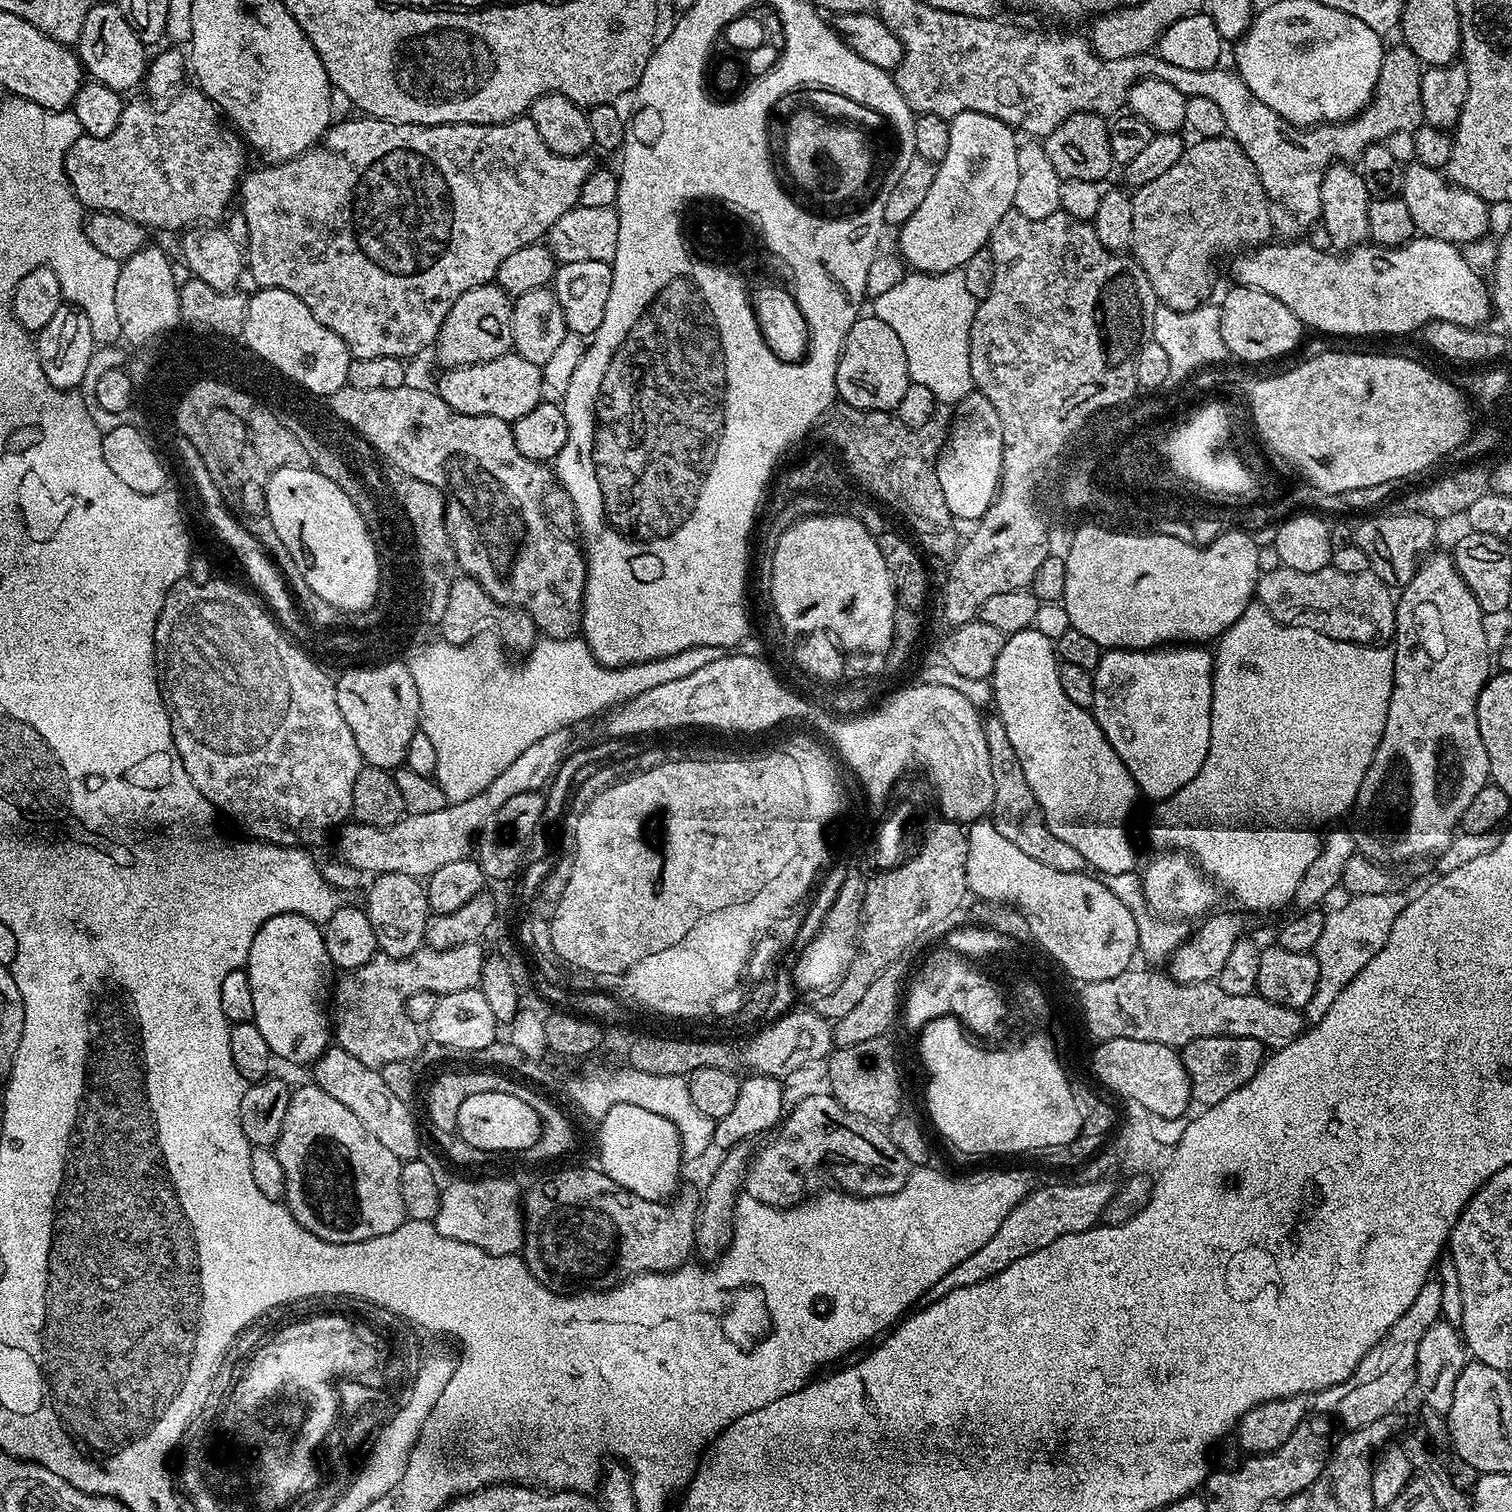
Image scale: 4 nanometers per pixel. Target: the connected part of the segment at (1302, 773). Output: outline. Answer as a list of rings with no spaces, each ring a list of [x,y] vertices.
[[[1259,602],[1246,606],[1242,618],[1238,618],[1234,626],[1224,631],[1216,646],[1212,661],[1210,750],[1206,754],[1206,762],[1202,762],[1202,770],[1194,774],[1189,784],[1182,786],[1182,790],[1174,793],[1169,800],[1163,801],[1162,808],[1165,808],[1165,812],[1161,814],[1160,821],[1153,826],[1152,836],[1158,843],[1164,844],[1160,846],[1165,849],[1188,853],[1199,864],[1201,872],[1215,881],[1226,893],[1228,889],[1236,888],[1236,860],[1260,860],[1260,856],[1268,856],[1268,852],[1264,852],[1264,844],[1260,844],[1260,852],[1248,852],[1248,848],[1240,844],[1240,836],[1248,836],[1248,828],[1252,828],[1256,820],[1292,820],[1292,824],[1316,824],[1316,820],[1324,822],[1324,816],[1329,816],[1332,822],[1336,822],[1347,808],[1349,811],[1355,805],[1362,778],[1374,758],[1386,726],[1386,714],[1393,686],[1394,652],[1388,646],[1353,644],[1351,640],[1331,640],[1326,638],[1326,634],[1318,634],[1318,630],[1278,624]]]

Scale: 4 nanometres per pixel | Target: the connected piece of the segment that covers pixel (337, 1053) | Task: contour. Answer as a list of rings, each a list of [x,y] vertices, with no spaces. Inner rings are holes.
[[[339,1046],[329,1047],[315,1061],[315,1068],[315,1084],[326,1090],[330,1098],[342,1102],[342,1106],[346,1106],[346,1110],[350,1110],[354,1118],[358,1118],[358,1122],[362,1122],[362,1126],[366,1126],[366,1130],[370,1130],[370,1134],[374,1134],[374,1138],[378,1138],[378,1142],[382,1142],[382,1146],[390,1150],[390,1154],[394,1154],[402,1162],[415,1160],[421,1155],[420,1136],[416,1133],[416,1120],[408,1109],[409,1105],[402,1098],[394,1098],[394,1094],[386,1090],[386,1082],[382,1082],[379,1070],[358,1062],[354,1054]]]

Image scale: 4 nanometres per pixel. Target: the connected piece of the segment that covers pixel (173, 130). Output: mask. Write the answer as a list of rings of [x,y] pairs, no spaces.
[[[191,87],[185,92],[177,91],[167,101],[169,104],[164,109],[155,108],[144,100],[136,100],[133,104],[132,101],[125,103],[114,134],[106,138],[81,134],[78,142],[70,146],[64,159],[64,173],[68,176],[72,192],[85,209],[92,212],[113,212],[122,218],[143,224],[145,229],[165,228],[166,231],[177,234],[197,226],[212,226],[223,221],[220,219],[227,214],[232,199],[237,199],[238,189],[246,175],[246,145],[222,119],[212,99],[200,91],[199,87]]]

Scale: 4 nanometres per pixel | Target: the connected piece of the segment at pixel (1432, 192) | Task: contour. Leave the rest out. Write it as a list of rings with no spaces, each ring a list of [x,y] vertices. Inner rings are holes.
[[[1415,162],[1407,165],[1404,169],[1402,199],[1406,202],[1406,210],[1410,210],[1410,218],[1414,218],[1419,235],[1438,238],[1457,246],[1477,243],[1489,235],[1488,223],[1492,216],[1488,213],[1488,201],[1451,183],[1443,171]]]

